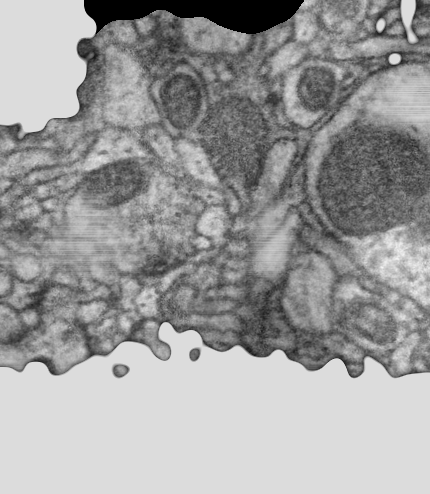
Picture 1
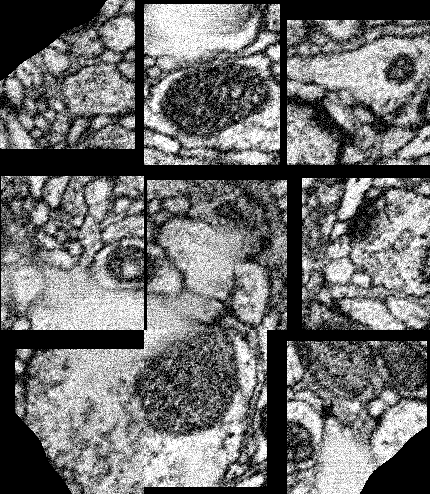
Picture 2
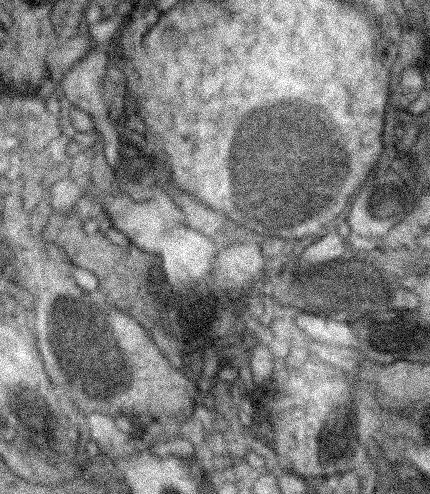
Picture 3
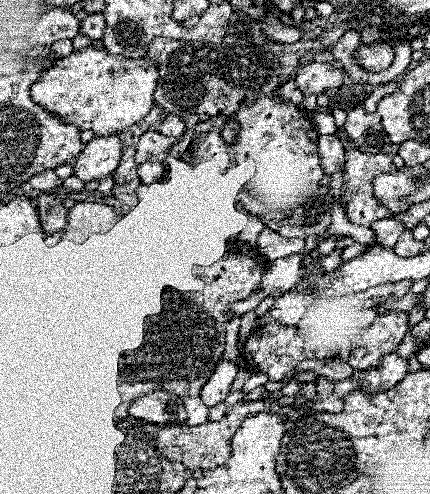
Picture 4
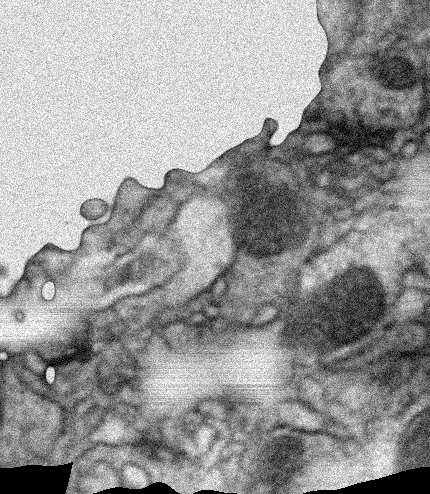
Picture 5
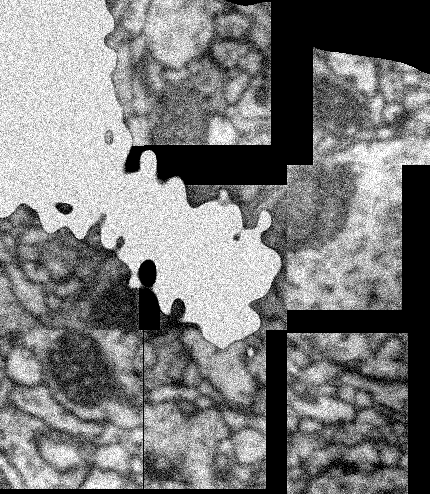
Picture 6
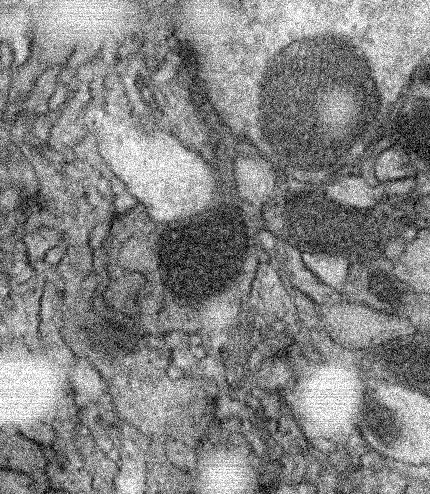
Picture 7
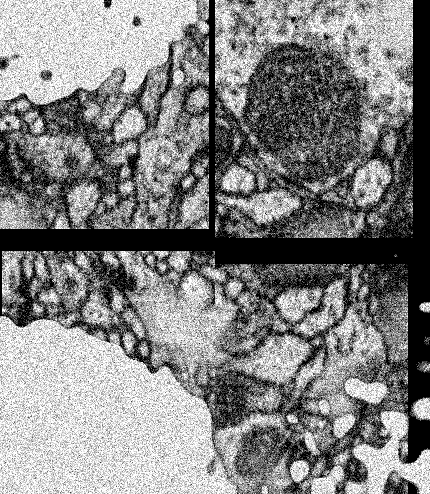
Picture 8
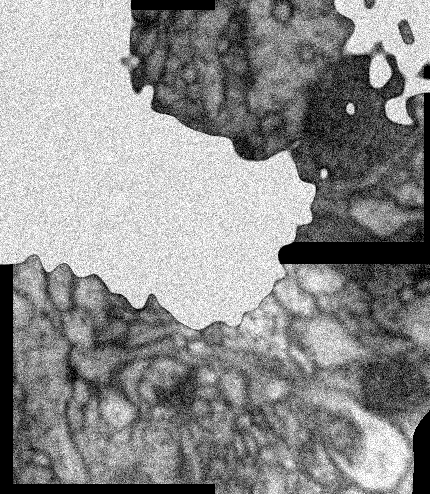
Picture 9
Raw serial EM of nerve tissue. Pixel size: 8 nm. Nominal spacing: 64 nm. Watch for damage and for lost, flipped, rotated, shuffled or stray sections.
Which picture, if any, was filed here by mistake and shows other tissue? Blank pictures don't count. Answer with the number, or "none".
4

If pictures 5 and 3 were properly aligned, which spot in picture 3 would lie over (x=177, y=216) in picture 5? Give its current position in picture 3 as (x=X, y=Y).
(x=189, y=228)

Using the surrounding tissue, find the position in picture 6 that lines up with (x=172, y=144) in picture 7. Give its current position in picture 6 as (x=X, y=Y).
(x=257, y=342)

